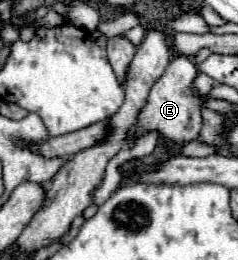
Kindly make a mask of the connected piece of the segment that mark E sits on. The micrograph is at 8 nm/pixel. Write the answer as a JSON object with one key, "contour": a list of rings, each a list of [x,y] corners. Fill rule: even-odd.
{"contour":[[[179,55],[169,63],[169,67],[161,75],[161,79],[153,85],[153,89],[151,89],[151,93],[147,97],[147,103],[141,109],[141,113],[137,117],[137,123],[133,125],[135,139],[143,137],[149,131],[157,131],[167,145],[171,145],[171,147],[179,145],[181,147],[181,145],[185,145],[185,143],[189,143],[189,141],[199,137],[201,125],[203,125],[203,119],[201,119],[201,97],[193,95],[191,89],[189,89],[193,79],[195,79],[195,75],[197,75],[197,67],[185,55]]]}

